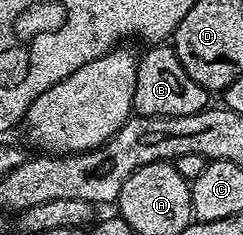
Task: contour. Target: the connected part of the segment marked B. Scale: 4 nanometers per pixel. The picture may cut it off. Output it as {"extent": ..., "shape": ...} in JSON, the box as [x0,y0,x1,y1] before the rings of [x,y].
{"extent":[132,43,209,117],"shape":[[[156,43],[143,54],[139,54],[136,63],[136,82],[134,83],[134,99],[132,108],[137,117],[177,117],[178,115],[194,115],[198,111],[209,108],[209,90],[203,89],[190,75],[186,75],[186,67],[178,59],[175,48],[168,43]]]}

